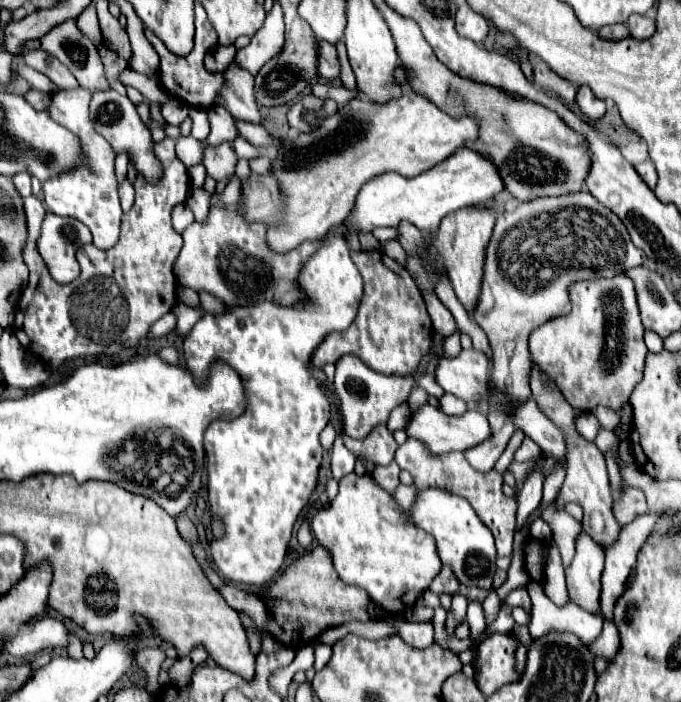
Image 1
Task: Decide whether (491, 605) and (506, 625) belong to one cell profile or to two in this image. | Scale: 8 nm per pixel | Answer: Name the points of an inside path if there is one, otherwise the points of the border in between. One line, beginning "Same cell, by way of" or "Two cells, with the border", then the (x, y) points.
Two cells, with the border (486, 627), (491, 625), (492, 622), (496, 620), (502, 605)

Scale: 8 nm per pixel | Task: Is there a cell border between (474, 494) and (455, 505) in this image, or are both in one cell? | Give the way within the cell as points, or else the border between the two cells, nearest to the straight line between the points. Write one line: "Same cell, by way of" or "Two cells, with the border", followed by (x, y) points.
Two cells, with the border (417, 491), (434, 487), (444, 488), (467, 500), (481, 519), (481, 522), (491, 530), (498, 558)

